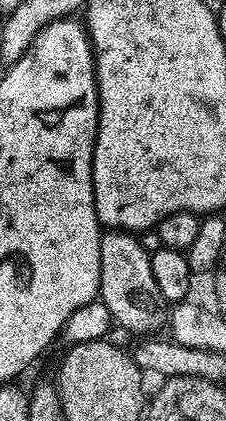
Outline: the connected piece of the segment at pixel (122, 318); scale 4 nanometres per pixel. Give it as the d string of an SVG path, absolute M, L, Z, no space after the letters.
M106 229L99 244L99 300L108 308L114 323L125 330L137 330L147 314L141 303L145 304L155 298L155 276L151 276L150 251L141 247L136 233L124 230Z

